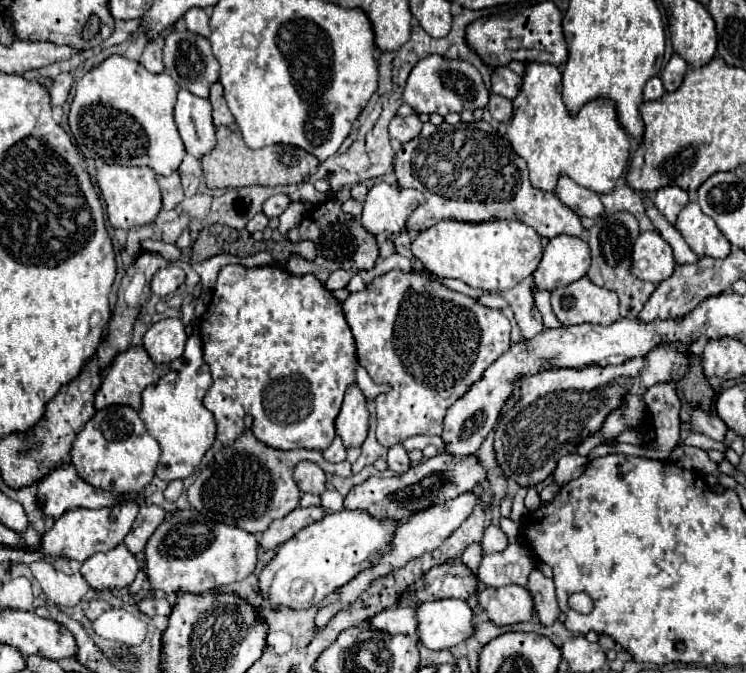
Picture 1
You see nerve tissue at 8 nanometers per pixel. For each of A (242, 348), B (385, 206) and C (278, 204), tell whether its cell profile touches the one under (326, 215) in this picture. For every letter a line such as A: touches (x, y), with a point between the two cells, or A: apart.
A: touches (303, 275)
B: touches (365, 229)
C: apart

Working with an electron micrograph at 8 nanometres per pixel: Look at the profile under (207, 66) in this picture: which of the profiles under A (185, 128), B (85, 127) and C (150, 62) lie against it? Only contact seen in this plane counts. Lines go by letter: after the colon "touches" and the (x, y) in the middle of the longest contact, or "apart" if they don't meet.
A: touches (194, 93)
B: touches (172, 79)
C: touches (162, 56)

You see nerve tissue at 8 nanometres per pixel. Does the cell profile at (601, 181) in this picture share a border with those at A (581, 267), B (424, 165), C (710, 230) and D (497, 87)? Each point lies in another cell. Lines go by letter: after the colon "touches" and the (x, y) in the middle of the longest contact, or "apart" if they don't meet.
A: apart
B: touches (526, 166)
C: apart
D: touches (519, 88)

